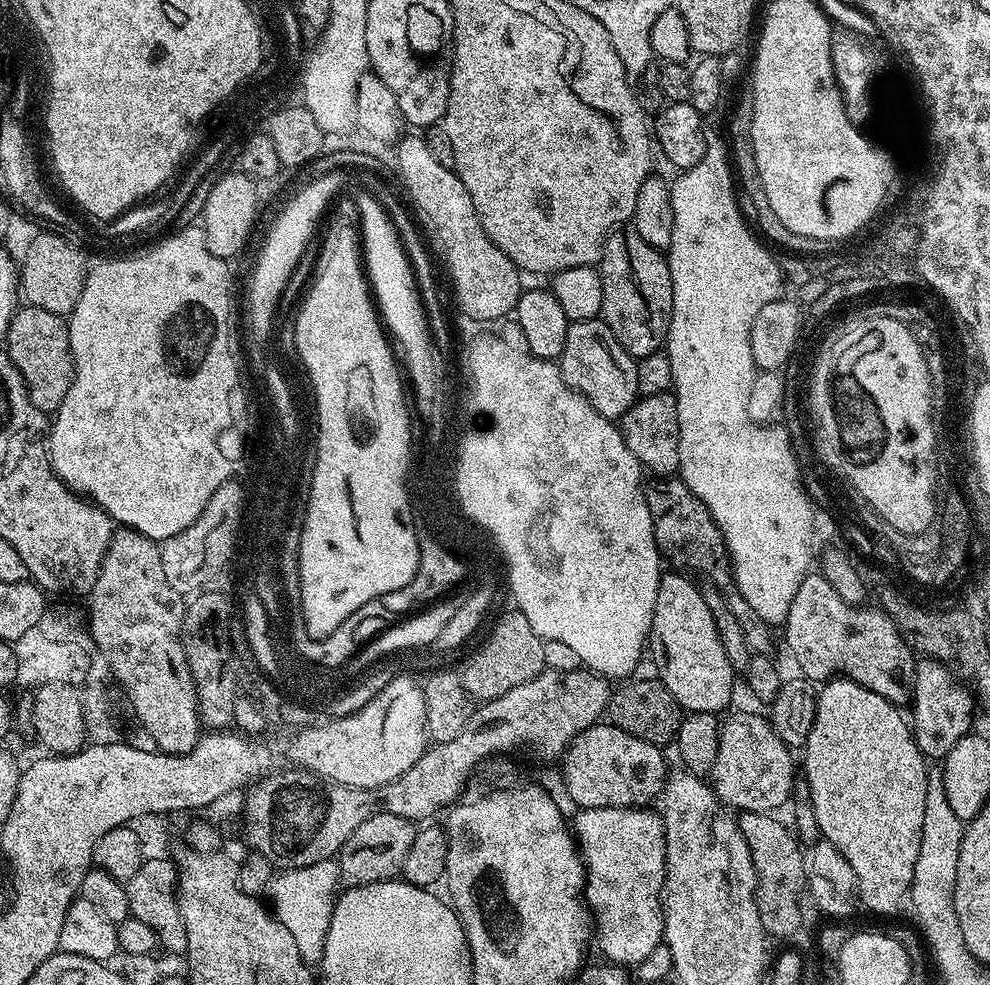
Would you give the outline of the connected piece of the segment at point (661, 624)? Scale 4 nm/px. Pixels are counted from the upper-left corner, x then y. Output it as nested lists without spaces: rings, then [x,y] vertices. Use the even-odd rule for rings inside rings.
[[[676,570],[665,571],[660,578],[658,598],[652,615],[650,656],[656,667],[655,675],[661,684],[674,694],[681,709],[688,712],[720,711],[732,700],[732,675],[734,669],[714,626],[710,606],[706,606],[704,593],[695,588],[687,575]]]

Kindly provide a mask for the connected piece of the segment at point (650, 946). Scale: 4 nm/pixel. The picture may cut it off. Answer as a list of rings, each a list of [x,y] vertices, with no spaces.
[[[647,807],[642,808],[586,808],[577,811],[576,821],[573,819],[570,824],[571,831],[574,833],[574,839],[580,854],[581,861],[586,873],[586,883],[584,886],[584,896],[586,903],[594,917],[595,931],[600,931],[600,948],[604,951],[603,958],[613,965],[635,966],[642,963],[647,955],[650,954],[656,946],[664,939],[663,910],[661,908],[661,892],[665,882],[665,852],[664,852],[664,824],[661,817],[656,812],[648,812]]]

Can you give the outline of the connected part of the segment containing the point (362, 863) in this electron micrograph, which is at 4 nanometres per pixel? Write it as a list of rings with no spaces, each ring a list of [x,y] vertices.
[[[376,812],[366,818],[366,822],[362,822],[362,826],[358,826],[354,834],[350,834],[338,853],[341,881],[348,886],[359,886],[399,877],[402,862],[406,862],[406,850],[410,850],[410,842],[414,842],[416,833],[413,821],[398,814]]]

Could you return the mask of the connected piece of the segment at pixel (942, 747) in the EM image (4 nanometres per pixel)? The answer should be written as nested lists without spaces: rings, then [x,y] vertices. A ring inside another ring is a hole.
[[[940,671],[935,673],[936,680],[931,680],[929,677],[931,675],[922,674],[918,687],[912,693],[913,716],[910,716],[912,736],[916,740],[918,750],[929,761],[936,760],[936,762],[943,761],[944,756],[954,746],[954,742],[958,742],[958,738],[967,736],[973,731],[973,693],[951,671]]]

